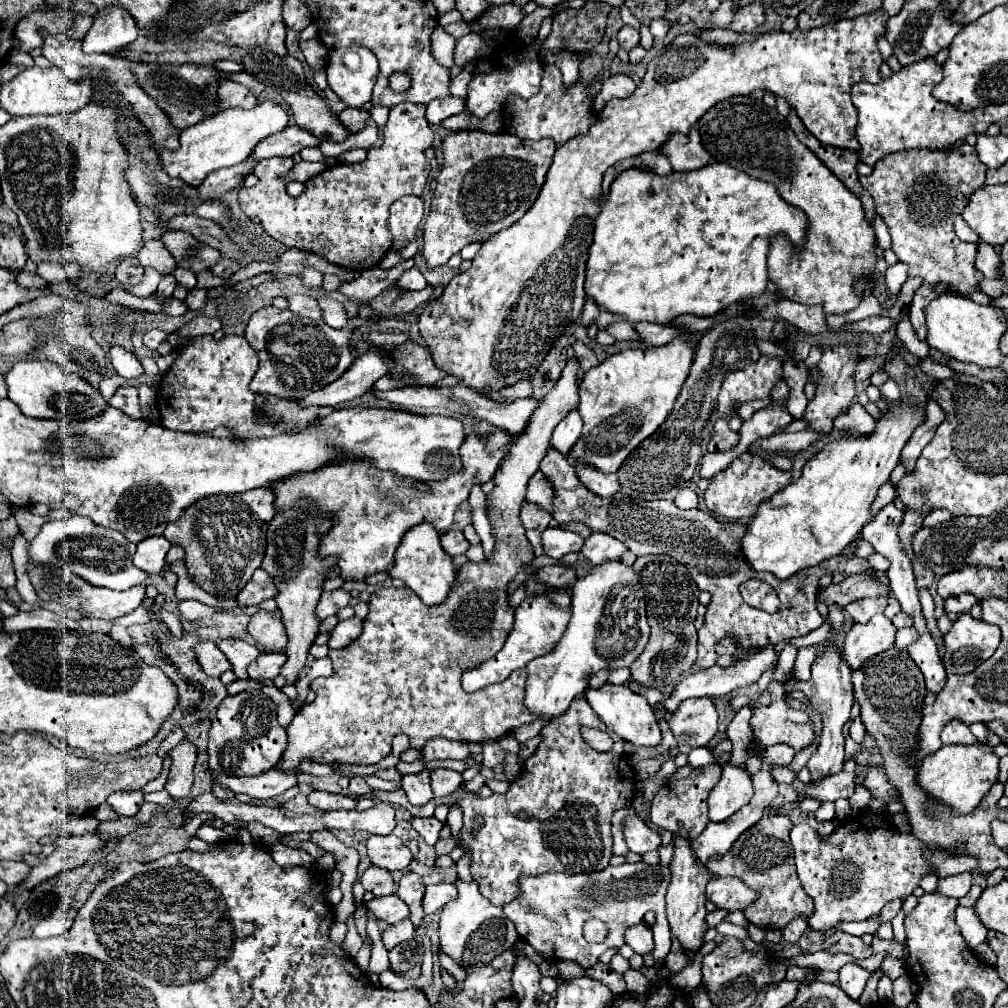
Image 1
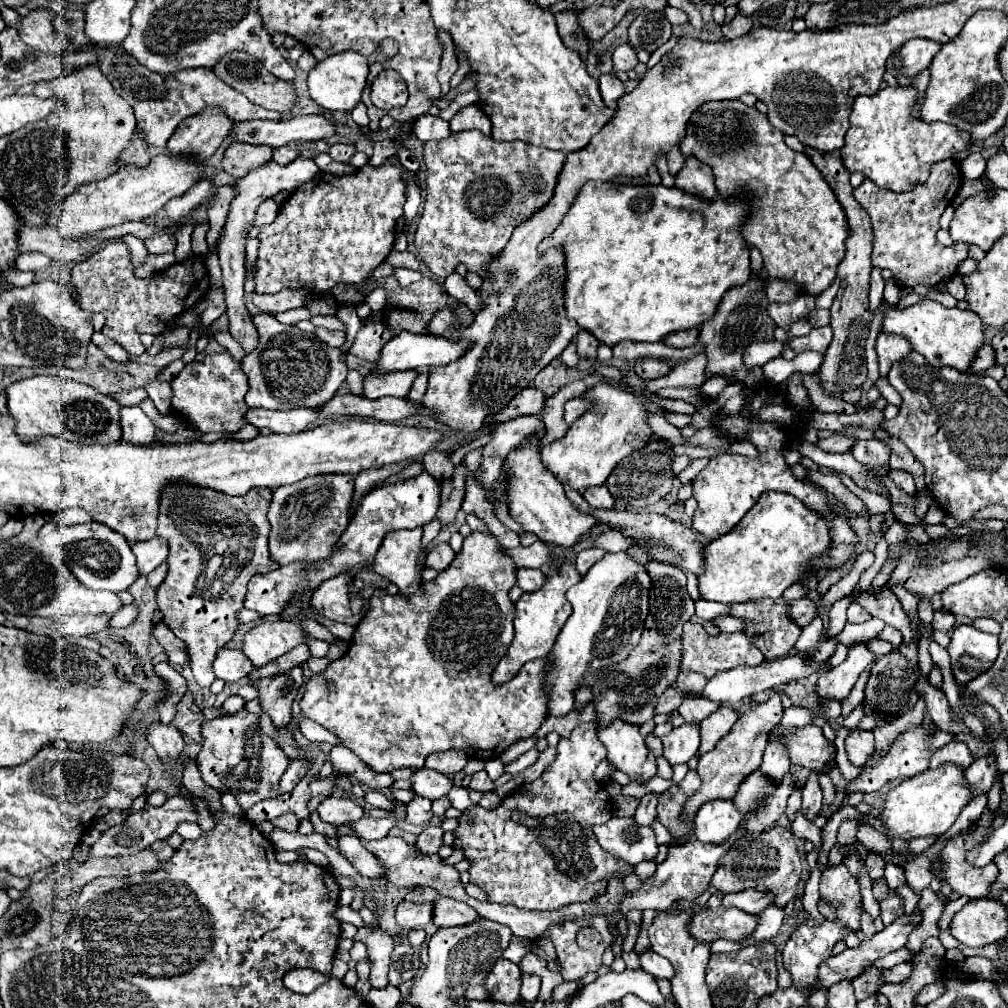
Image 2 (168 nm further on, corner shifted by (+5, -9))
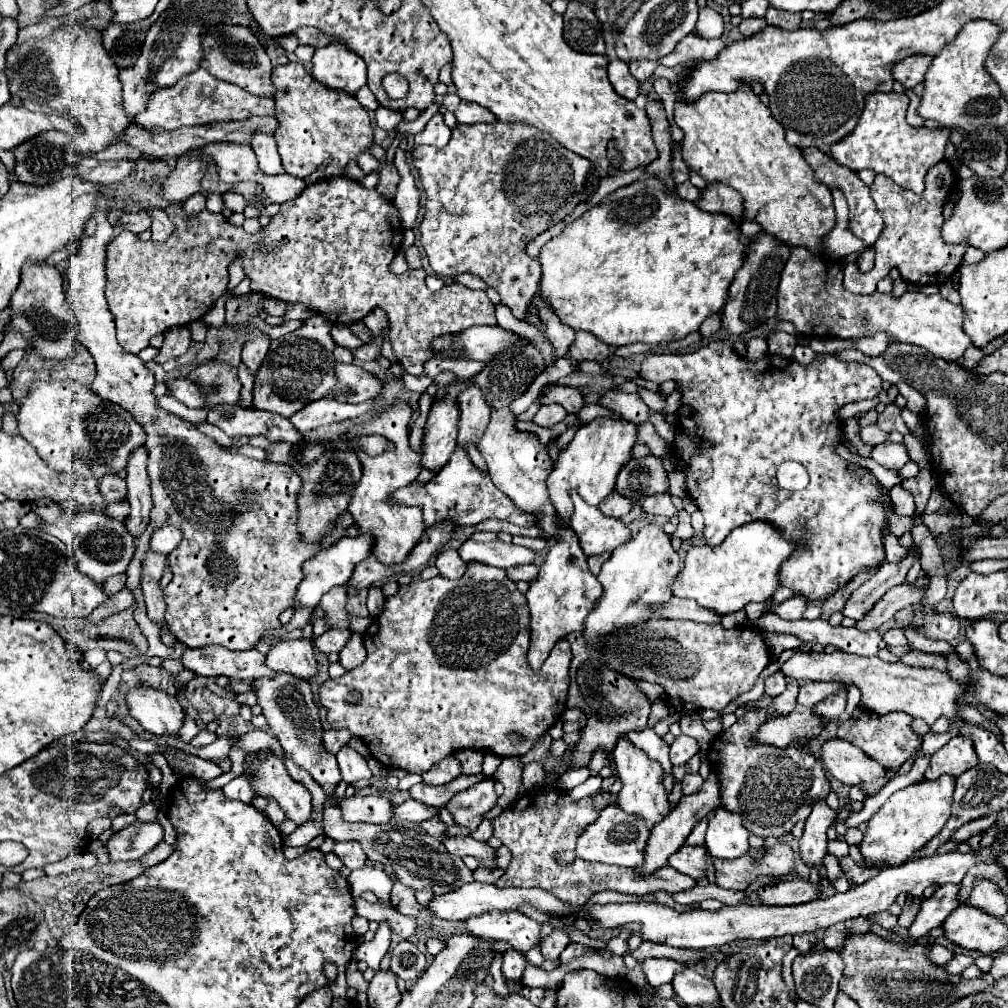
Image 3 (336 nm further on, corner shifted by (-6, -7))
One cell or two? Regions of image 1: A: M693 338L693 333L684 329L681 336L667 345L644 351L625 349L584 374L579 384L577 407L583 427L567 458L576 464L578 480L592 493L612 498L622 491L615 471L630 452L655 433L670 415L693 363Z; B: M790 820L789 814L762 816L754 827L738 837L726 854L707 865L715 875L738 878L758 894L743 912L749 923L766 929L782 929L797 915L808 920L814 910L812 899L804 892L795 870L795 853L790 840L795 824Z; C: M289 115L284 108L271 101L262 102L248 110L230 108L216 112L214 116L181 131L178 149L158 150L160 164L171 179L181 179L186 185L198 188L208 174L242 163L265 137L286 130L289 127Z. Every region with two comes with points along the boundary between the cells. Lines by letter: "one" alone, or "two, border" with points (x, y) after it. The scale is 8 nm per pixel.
A: two, border (576, 465), (590, 466), (606, 473), (614, 472)
B: one
C: one

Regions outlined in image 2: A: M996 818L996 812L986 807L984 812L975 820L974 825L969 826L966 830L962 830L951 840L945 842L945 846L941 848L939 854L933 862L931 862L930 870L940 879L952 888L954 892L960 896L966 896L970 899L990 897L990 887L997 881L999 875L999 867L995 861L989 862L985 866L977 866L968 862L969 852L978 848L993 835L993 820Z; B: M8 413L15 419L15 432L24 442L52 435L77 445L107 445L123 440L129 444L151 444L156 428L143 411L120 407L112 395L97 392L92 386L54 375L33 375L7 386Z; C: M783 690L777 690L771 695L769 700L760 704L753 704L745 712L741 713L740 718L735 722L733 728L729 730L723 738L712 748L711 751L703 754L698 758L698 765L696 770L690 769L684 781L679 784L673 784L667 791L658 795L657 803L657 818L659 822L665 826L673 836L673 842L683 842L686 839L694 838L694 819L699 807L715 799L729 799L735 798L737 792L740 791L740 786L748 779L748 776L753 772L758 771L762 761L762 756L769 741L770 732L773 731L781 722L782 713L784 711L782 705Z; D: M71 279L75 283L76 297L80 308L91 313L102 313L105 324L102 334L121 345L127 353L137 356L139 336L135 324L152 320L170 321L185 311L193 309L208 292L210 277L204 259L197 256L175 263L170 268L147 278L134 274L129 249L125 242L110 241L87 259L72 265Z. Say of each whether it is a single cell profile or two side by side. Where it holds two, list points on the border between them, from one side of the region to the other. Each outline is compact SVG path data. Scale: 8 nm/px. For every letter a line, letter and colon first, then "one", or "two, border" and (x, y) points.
A: one
B: two, border (120, 407), (119, 426), (121, 439)
C: two, border (696, 770), (701, 782), (698, 789), (685, 803), (683, 812), (688, 818), (693, 820)
D: one

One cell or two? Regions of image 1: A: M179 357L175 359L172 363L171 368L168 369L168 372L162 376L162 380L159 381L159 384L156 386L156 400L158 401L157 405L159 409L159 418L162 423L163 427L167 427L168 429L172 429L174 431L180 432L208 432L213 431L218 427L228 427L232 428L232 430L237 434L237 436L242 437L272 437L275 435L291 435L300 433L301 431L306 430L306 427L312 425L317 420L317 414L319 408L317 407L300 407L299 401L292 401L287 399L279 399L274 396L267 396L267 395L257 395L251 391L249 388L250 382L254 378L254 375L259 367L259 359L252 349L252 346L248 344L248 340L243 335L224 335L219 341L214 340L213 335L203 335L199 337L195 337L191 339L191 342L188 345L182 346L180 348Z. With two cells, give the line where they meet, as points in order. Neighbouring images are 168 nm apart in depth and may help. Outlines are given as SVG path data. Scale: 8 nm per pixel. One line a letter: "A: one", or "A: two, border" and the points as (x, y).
A: one

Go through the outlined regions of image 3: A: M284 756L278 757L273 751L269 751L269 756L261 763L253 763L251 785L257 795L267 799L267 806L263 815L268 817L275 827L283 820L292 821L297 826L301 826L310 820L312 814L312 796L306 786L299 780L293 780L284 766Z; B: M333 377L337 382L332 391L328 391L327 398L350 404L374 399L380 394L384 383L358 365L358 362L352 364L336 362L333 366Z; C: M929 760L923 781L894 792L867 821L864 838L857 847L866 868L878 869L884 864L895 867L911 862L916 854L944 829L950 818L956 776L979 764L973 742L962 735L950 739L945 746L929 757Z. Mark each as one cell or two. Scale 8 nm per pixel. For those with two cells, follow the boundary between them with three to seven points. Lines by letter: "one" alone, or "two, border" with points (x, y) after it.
A: two, border (266, 798), (268, 796), (271, 797), (279, 805), (280, 810), (287, 819)
B: one
C: two, border (925, 779), (935, 779), (943, 774), (954, 779)

